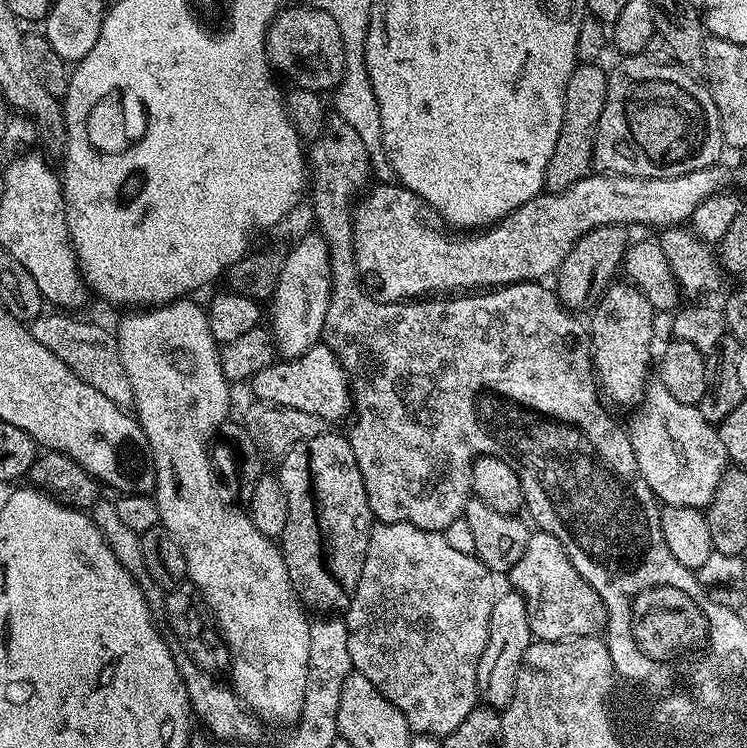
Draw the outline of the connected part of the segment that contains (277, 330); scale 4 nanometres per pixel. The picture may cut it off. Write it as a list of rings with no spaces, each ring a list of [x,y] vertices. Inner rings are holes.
[[[319,234],[304,236],[292,249],[287,249],[282,274],[278,278],[278,286],[270,301],[270,307],[272,307],[272,324],[270,323],[272,341],[276,343],[277,353],[283,359],[293,360],[294,357],[306,354],[306,350],[310,350],[316,344],[321,343],[331,293],[332,267],[330,266],[328,244],[324,241],[324,237]]]

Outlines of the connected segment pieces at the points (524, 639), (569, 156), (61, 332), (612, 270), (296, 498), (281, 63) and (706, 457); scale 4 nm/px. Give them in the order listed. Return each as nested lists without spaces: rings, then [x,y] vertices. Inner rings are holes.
[[[501,591],[494,602],[494,610],[490,614],[486,650],[482,650],[482,658],[478,662],[478,682],[476,683],[479,699],[487,707],[497,710],[503,710],[510,702],[514,694],[520,663],[534,639],[528,621],[526,602],[519,592],[507,591]]]
[[[596,62],[577,63],[576,69],[570,74],[570,82],[566,82],[562,130],[558,134],[558,146],[554,146],[554,154],[550,154],[544,175],[544,187],[548,192],[566,190],[593,171],[592,143],[608,89],[608,72],[599,66]]]
[[[66,312],[53,313],[43,313],[31,321],[32,336],[37,338],[38,342],[41,342],[42,346],[45,346],[52,354],[61,358],[62,362],[70,366],[84,382],[94,386],[100,394],[105,395],[120,407],[131,407],[133,405],[132,387],[121,359],[118,357],[115,333],[111,329],[106,330],[96,324],[72,318],[70,316],[73,315]]]
[[[607,224],[590,230],[584,236],[580,236],[578,242],[574,242],[570,254],[566,254],[566,258],[560,263],[554,276],[556,297],[565,308],[588,310],[604,295],[609,284],[617,279],[618,273],[621,271],[624,254],[630,243],[628,232],[629,229],[623,224]]]
[[[316,437],[300,441],[279,461],[280,481],[286,495],[290,497],[290,537],[292,536],[292,556],[290,552],[290,571],[292,589],[300,602],[311,611],[330,614],[332,610],[343,611],[348,604],[349,595],[339,585],[339,579],[327,567],[326,550],[321,538],[321,528],[317,520],[320,498],[317,496],[316,476],[312,468],[312,444]]]
[[[315,6],[281,8],[270,22],[264,45],[273,69],[281,77],[289,76],[293,80],[291,83],[297,88],[327,94],[342,82],[344,73],[342,34],[338,30],[338,22],[334,22],[334,18],[326,14],[326,10]]]
[[[659,382],[649,383],[644,393],[642,407],[636,412],[632,428],[630,427],[630,439],[634,458],[638,462],[638,470],[642,470],[642,478],[646,478],[646,486],[650,486],[650,490],[661,505],[707,509],[708,503],[714,498],[716,487],[720,485],[720,479],[730,467],[726,446],[722,446],[717,425],[710,423],[697,405],[678,402],[678,398],[671,396]]]

